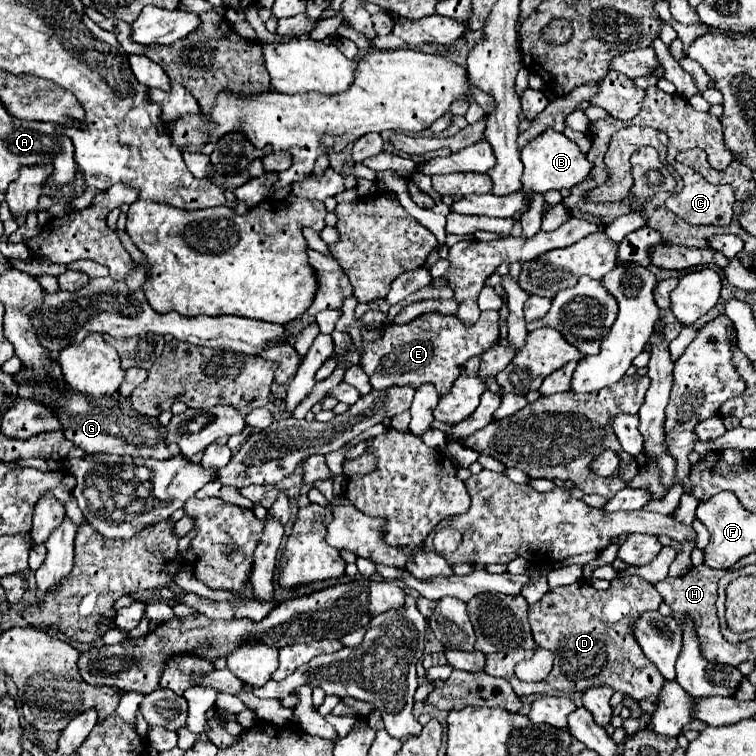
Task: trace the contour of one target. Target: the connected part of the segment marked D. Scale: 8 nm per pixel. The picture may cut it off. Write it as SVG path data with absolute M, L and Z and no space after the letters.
M627 576L611 582L609 590L595 590L589 582L579 580L569 586L549 590L537 606L529 606L529 624L535 644L555 654L551 674L541 684L523 684L515 678L513 668L517 662L531 658L533 652L504 654L496 651L485 656L485 672L511 682L517 696L529 694L569 694L585 692L595 686L609 686L615 692L623 692L635 700L645 696L657 696L665 678L659 670L641 654L641 646L633 638L633 622L647 610L659 610L661 594L643 578Z

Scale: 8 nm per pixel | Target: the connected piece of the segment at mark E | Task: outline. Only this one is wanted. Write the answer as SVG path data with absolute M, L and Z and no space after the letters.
M489 310L481 312L481 318L475 326L463 326L455 316L443 314L425 314L407 322L403 326L389 324L383 330L383 336L375 342L363 342L363 352L357 352L355 342L349 344L345 354L333 352L333 360L337 364L345 364L351 368L359 364L369 376L369 384L373 390L385 390L389 386L421 386L433 384L437 392L443 396L449 392L453 380L461 374L465 362L473 356L487 352L499 338L499 312Z

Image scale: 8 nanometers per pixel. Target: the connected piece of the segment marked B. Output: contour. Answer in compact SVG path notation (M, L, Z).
M545 130L539 134L533 142L529 142L521 150L521 162L525 166L523 170L523 192L527 194L526 207L518 210L512 218L515 221L510 236L518 238L522 235L520 218L529 209L533 194L547 192L547 190L563 190L563 188L573 188L585 180L591 178L591 168L593 164L587 160L587 156L579 150L575 142L571 142L565 134L557 134L555 130Z

